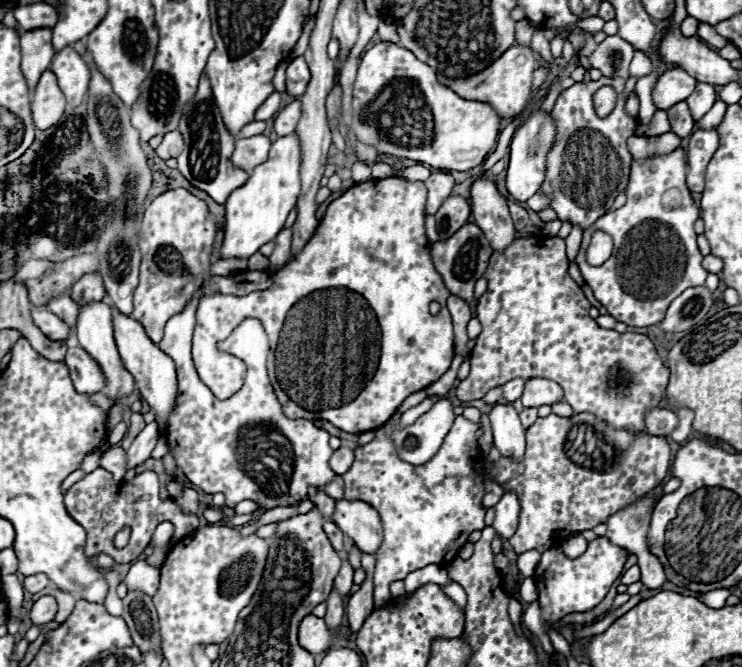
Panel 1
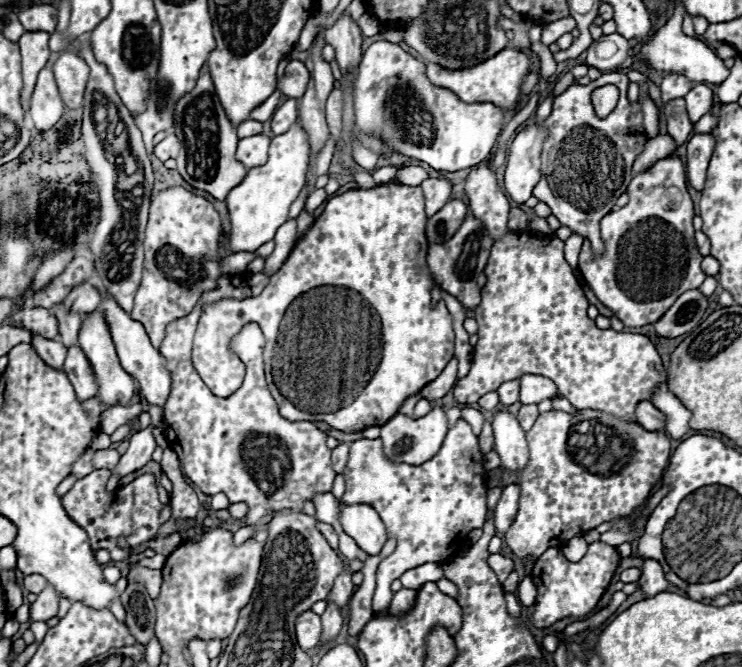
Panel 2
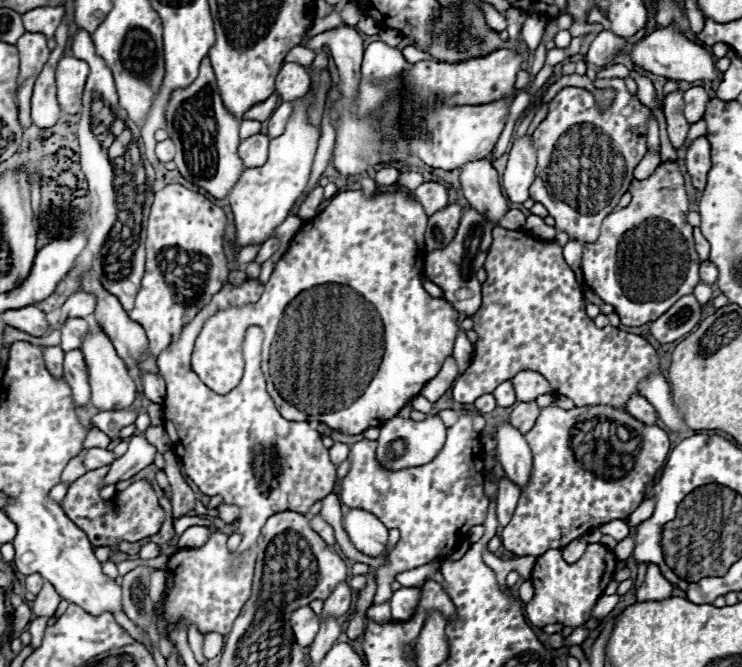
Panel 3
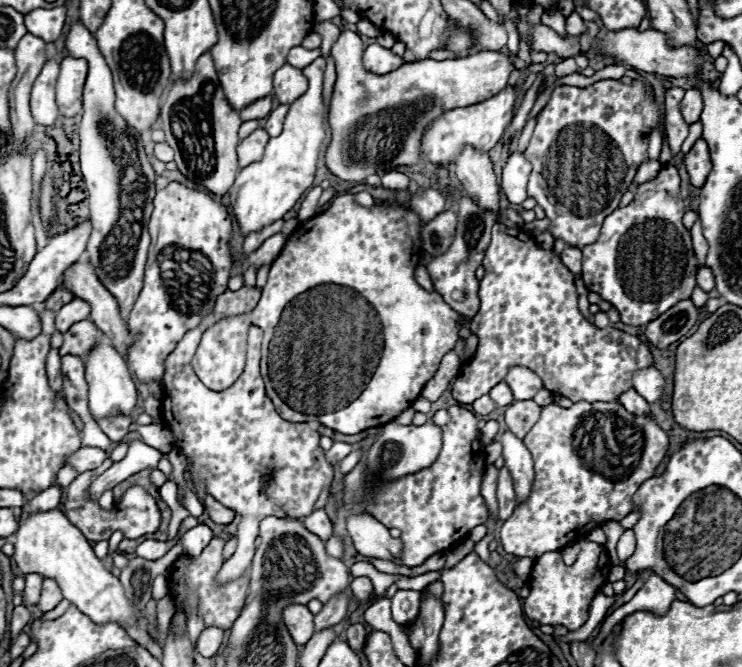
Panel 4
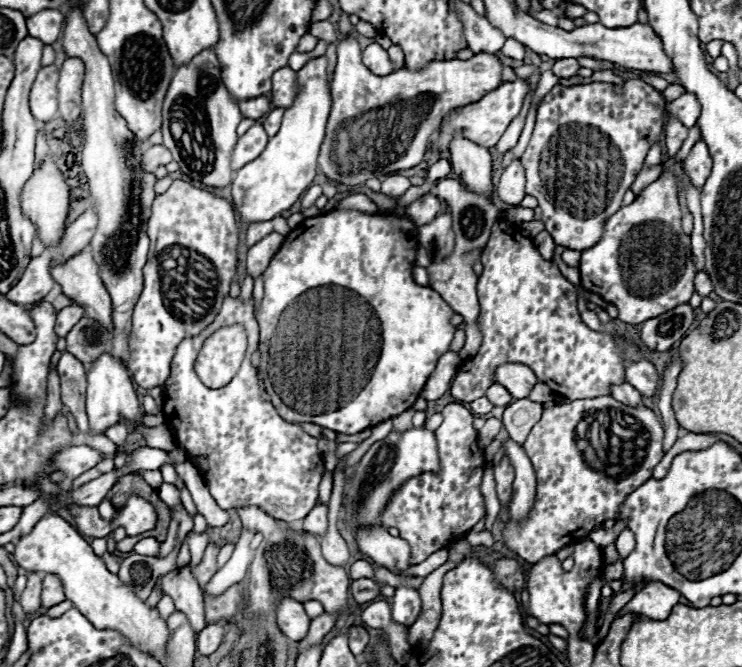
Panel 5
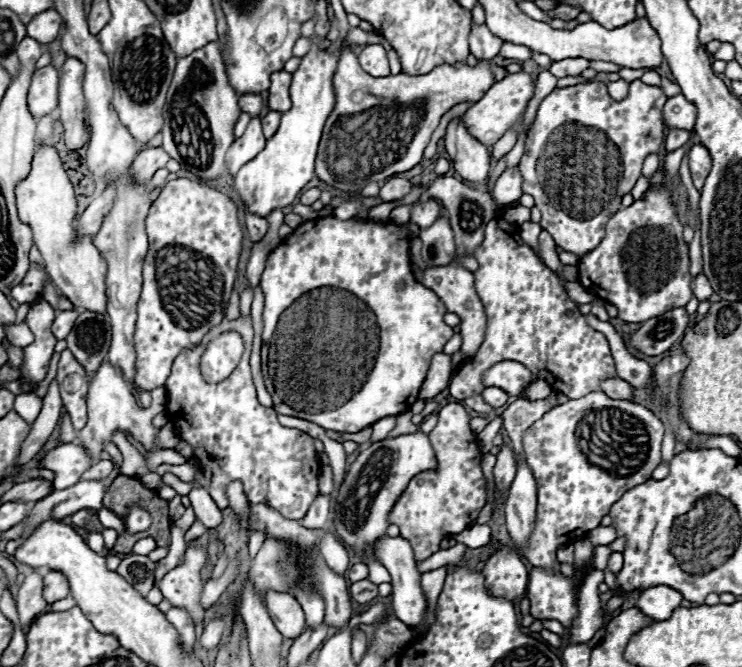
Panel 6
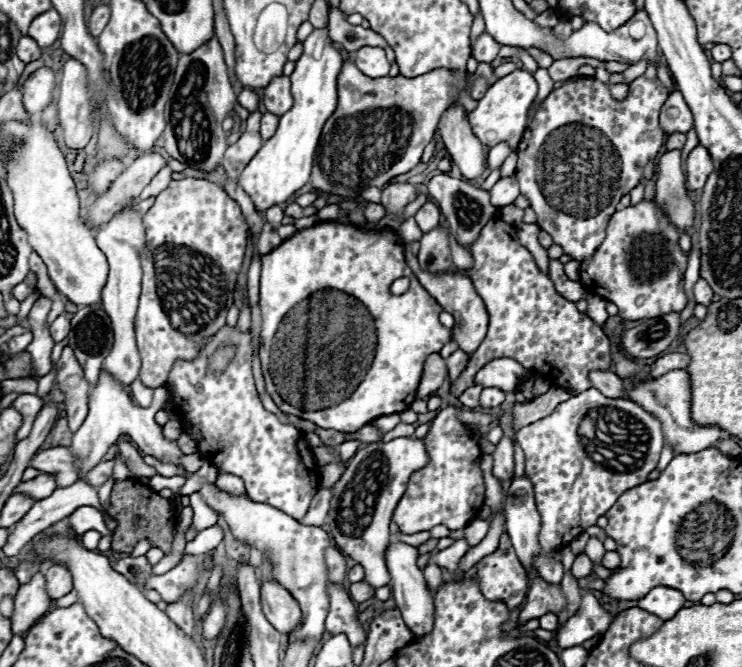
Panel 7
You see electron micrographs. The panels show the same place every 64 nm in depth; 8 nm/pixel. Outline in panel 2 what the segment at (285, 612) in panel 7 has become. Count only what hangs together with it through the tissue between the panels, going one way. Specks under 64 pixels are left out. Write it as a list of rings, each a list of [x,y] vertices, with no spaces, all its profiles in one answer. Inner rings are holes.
[[[306,610],[304,614],[300,614],[300,618],[296,618],[296,634],[298,634],[298,644],[304,650],[314,650],[316,646],[320,646],[320,640],[322,640],[320,616],[314,614],[312,610]]]

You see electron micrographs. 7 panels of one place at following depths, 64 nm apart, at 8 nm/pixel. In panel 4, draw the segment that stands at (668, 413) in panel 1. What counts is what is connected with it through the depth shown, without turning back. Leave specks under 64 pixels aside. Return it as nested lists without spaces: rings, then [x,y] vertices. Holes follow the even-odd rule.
[[[636,390],[624,392],[618,402],[620,402],[628,412],[634,412],[636,416],[650,416],[650,404],[648,404]]]

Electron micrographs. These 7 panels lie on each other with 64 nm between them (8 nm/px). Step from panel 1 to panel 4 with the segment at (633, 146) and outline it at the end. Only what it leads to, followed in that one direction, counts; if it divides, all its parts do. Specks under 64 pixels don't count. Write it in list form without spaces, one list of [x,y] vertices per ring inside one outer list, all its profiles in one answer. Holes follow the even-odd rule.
[[[646,158],[640,166],[638,166],[638,172],[636,172],[636,178],[634,178],[634,186],[638,186],[640,182],[648,182],[652,178],[656,178],[656,174],[660,172],[662,164],[658,160],[650,160]]]

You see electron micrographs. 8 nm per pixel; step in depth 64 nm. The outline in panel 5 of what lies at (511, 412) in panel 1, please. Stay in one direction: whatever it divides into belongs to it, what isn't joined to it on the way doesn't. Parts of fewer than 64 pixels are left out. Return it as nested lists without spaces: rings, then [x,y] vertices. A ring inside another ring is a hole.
[[[508,438],[504,442],[504,450],[512,462],[514,472],[516,472],[514,494],[512,494],[512,502],[510,502],[510,518],[522,520],[522,518],[526,518],[528,510],[532,508],[534,496],[536,496],[534,468],[532,468],[532,462],[530,462],[526,450],[518,442],[514,442],[512,438]]]

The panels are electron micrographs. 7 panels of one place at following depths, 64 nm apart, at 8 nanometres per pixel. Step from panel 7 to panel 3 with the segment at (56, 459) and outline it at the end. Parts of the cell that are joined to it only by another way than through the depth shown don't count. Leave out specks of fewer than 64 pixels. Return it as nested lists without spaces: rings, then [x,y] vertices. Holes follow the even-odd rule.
[[[90,448],[86,458],[84,458],[84,464],[88,470],[96,470],[96,468],[102,468],[102,466],[108,466],[116,460],[114,452],[110,450],[102,450],[102,448]]]

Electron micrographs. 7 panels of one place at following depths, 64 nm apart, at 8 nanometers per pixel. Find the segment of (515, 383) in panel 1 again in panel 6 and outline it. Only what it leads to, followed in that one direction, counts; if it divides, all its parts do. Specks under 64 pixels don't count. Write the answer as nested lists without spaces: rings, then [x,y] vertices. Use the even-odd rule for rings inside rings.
[[[488,386],[484,392],[482,392],[482,398],[492,406],[492,408],[498,408],[498,406],[504,406],[506,400],[508,400],[508,394],[496,386]]]

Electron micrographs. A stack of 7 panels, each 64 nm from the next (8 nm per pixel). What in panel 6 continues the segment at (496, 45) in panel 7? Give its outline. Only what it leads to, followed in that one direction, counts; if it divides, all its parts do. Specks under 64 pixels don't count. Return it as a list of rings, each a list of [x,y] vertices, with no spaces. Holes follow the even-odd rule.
[[[472,20],[470,24],[470,36],[468,36],[468,42],[470,42],[470,52],[476,56],[476,58],[486,58],[486,60],[492,60],[498,52],[500,52],[500,46],[502,46],[502,38],[494,36],[486,24],[476,24]]]

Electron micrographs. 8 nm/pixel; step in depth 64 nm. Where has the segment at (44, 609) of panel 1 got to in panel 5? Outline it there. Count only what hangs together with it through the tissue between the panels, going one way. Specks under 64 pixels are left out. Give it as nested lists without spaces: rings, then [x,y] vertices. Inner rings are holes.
[[[48,574],[44,576],[44,584],[42,584],[42,608],[52,608],[56,604],[60,604],[64,598],[64,588],[62,588],[62,582]]]

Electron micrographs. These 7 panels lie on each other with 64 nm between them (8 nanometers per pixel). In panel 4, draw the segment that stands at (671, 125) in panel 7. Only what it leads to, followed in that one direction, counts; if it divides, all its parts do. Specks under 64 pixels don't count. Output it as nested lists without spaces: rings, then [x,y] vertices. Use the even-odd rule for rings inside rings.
[[[692,88],[692,90],[686,90],[686,96],[680,104],[680,110],[682,110],[682,116],[688,124],[692,122],[698,122],[700,120],[700,114],[702,114],[702,94],[698,88]]]

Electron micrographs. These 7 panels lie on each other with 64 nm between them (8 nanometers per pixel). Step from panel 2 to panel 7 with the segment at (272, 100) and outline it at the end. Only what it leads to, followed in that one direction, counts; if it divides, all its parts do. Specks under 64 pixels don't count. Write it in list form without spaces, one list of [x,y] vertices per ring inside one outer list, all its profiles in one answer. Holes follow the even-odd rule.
[[[242,90],[238,94],[238,104],[244,106],[248,112],[256,112],[258,110],[258,100],[260,100],[258,94],[252,92],[252,90]]]

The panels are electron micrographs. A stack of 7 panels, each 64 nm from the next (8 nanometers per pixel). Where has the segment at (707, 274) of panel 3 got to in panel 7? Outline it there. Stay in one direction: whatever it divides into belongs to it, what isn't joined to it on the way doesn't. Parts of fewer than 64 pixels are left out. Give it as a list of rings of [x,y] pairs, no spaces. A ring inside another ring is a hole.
[[[700,278],[700,280],[694,284],[694,298],[696,298],[696,302],[708,306],[708,304],[712,302],[712,296],[714,296],[712,288],[708,286],[708,282],[706,282],[704,278]]]

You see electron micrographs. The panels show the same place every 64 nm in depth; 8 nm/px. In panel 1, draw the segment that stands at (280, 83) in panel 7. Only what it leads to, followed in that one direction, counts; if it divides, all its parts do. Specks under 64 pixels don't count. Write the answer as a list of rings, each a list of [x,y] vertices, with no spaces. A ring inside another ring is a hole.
[[[298,56],[298,58],[294,58],[288,64],[288,70],[286,70],[286,92],[292,94],[292,96],[302,96],[306,86],[308,86],[308,82],[310,82],[308,64],[306,64],[304,56]]]

